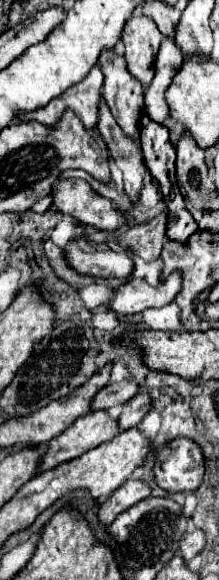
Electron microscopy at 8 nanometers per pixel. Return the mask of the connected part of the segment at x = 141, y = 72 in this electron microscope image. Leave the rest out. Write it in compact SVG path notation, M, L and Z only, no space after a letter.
M133 16L131 20L127 20L121 38L125 42L125 60L129 72L143 86L149 86L155 74L155 56L163 40L163 34L159 32L159 28L155 28L155 20L151 20L149 16Z

